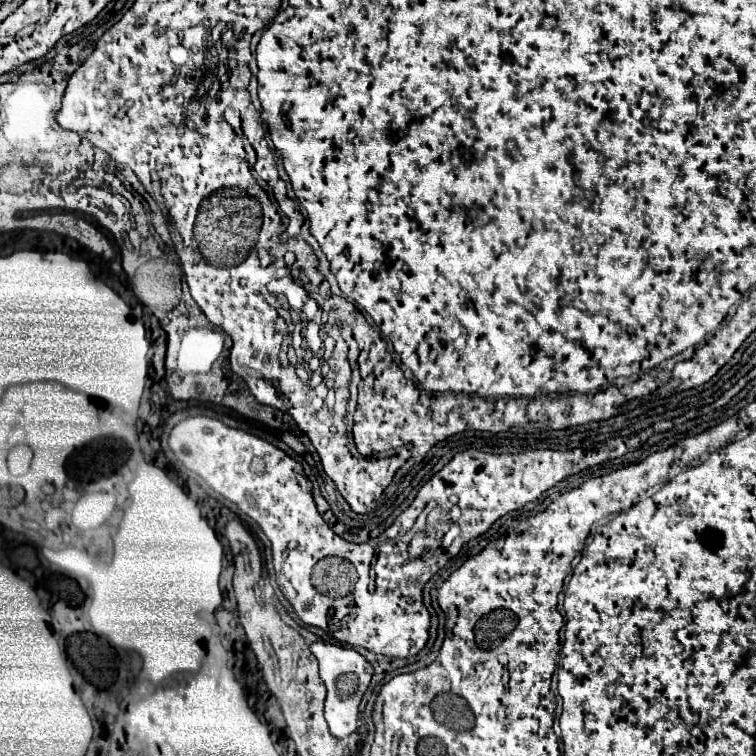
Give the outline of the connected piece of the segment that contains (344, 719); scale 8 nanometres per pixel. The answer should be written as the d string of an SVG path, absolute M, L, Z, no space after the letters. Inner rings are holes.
M315 642L315 644L311 644L311 652L315 654L315 658L319 662L319 676L327 688L325 718L327 718L329 730L335 738L345 738L359 728L359 704L361 704L363 694L369 688L369 682L373 676L373 666L361 654L357 654L353 648L345 648L339 644Z

